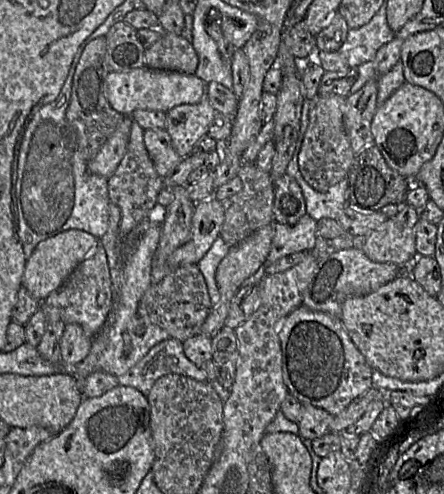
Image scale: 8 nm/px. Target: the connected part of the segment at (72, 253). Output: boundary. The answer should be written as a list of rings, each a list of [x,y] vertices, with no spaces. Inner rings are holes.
[[[70,229],[41,241],[27,259],[23,274],[23,286],[38,301],[43,301],[71,275],[75,268],[99,246],[99,239],[91,234]]]

